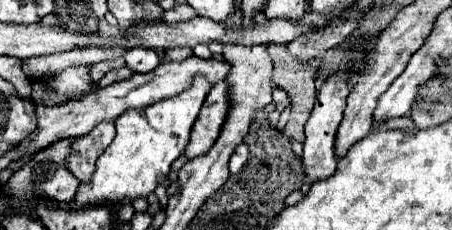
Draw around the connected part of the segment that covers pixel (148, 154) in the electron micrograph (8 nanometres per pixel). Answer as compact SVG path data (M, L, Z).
M195 76L193 84L181 96L161 100L149 108L133 108L115 120L117 136L97 160L97 170L89 184L81 184L73 200L73 208L89 208L95 204L109 204L123 198L145 198L157 188L157 176L169 174L173 160L177 160L189 142L191 126L201 110L211 84L203 76Z

